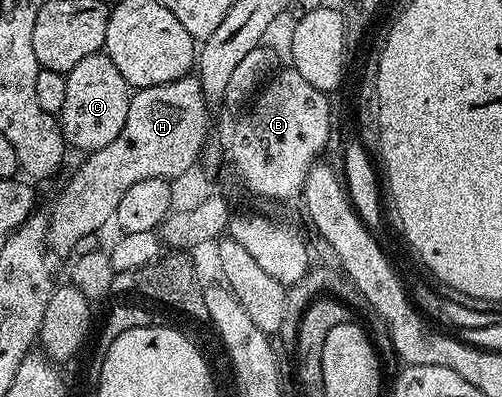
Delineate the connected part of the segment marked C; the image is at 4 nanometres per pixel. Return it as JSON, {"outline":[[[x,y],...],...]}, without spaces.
{"outline":[[[103,51],[95,55],[87,55],[87,59],[75,63],[75,67],[71,67],[71,71],[65,74],[65,82],[67,83],[67,96],[63,102],[59,120],[66,146],[73,148],[74,145],[77,149],[85,149],[84,151],[107,147],[107,143],[111,143],[111,139],[115,139],[119,131],[123,131],[131,96],[131,86],[123,79],[123,75],[119,75],[119,67],[115,67],[115,63],[111,63],[111,59]]]}

